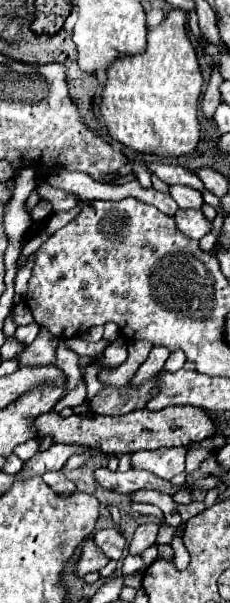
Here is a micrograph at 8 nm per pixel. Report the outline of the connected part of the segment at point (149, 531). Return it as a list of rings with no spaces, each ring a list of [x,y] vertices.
[[[145,522],[141,524],[135,534],[133,534],[133,540],[129,544],[129,552],[131,554],[141,554],[145,548],[149,548],[151,544],[155,544],[155,536],[157,536],[157,524],[155,522]]]

